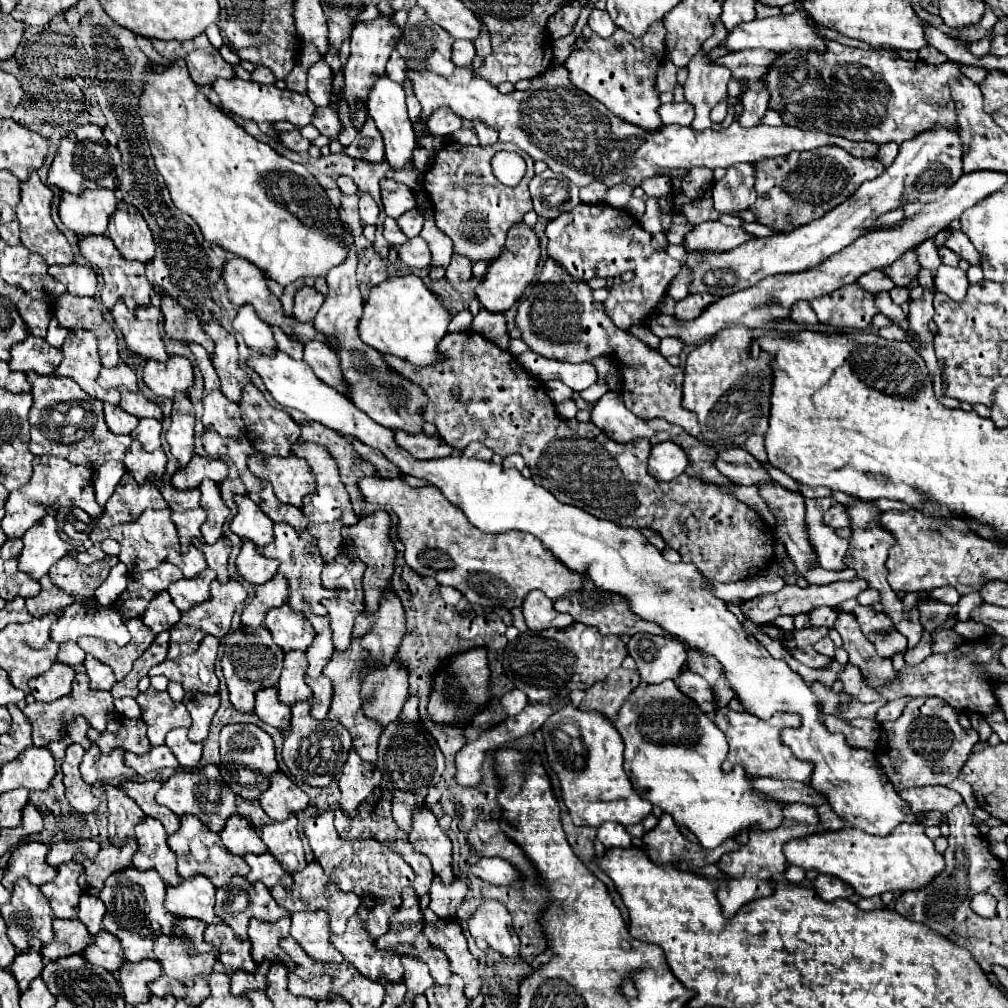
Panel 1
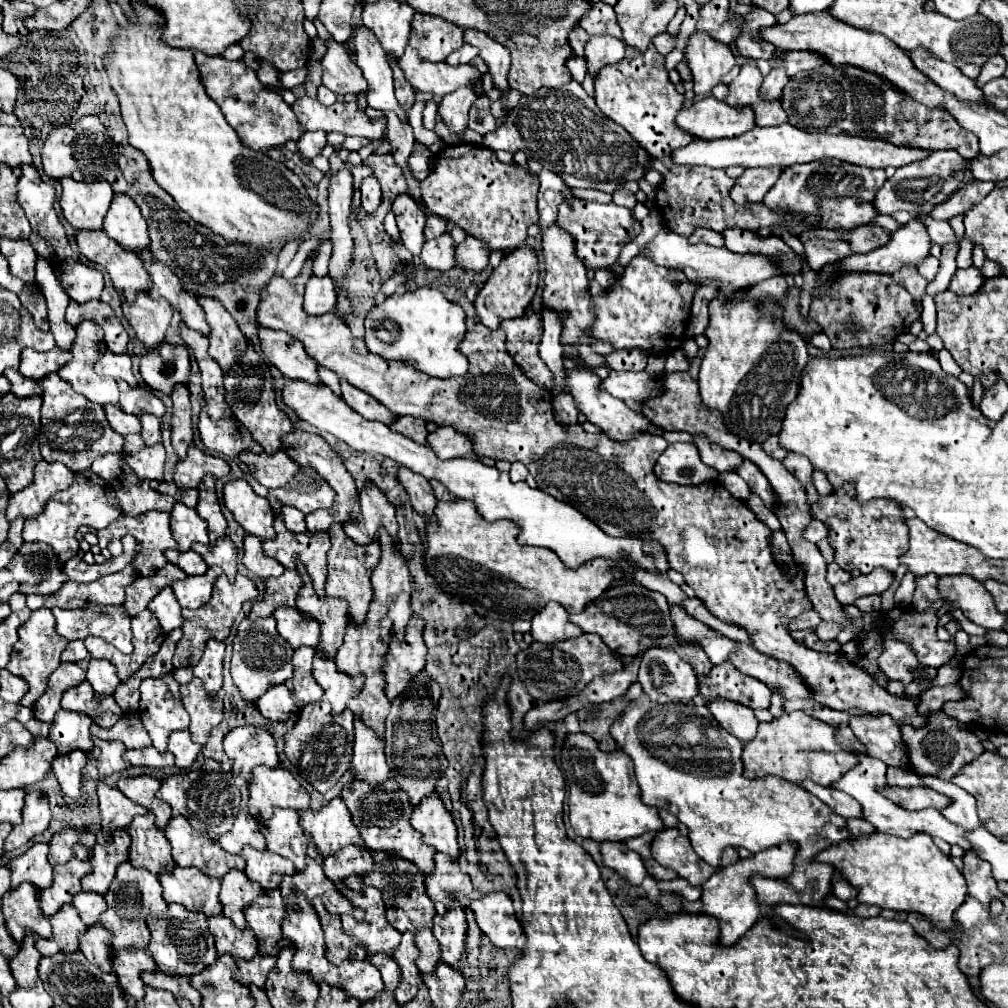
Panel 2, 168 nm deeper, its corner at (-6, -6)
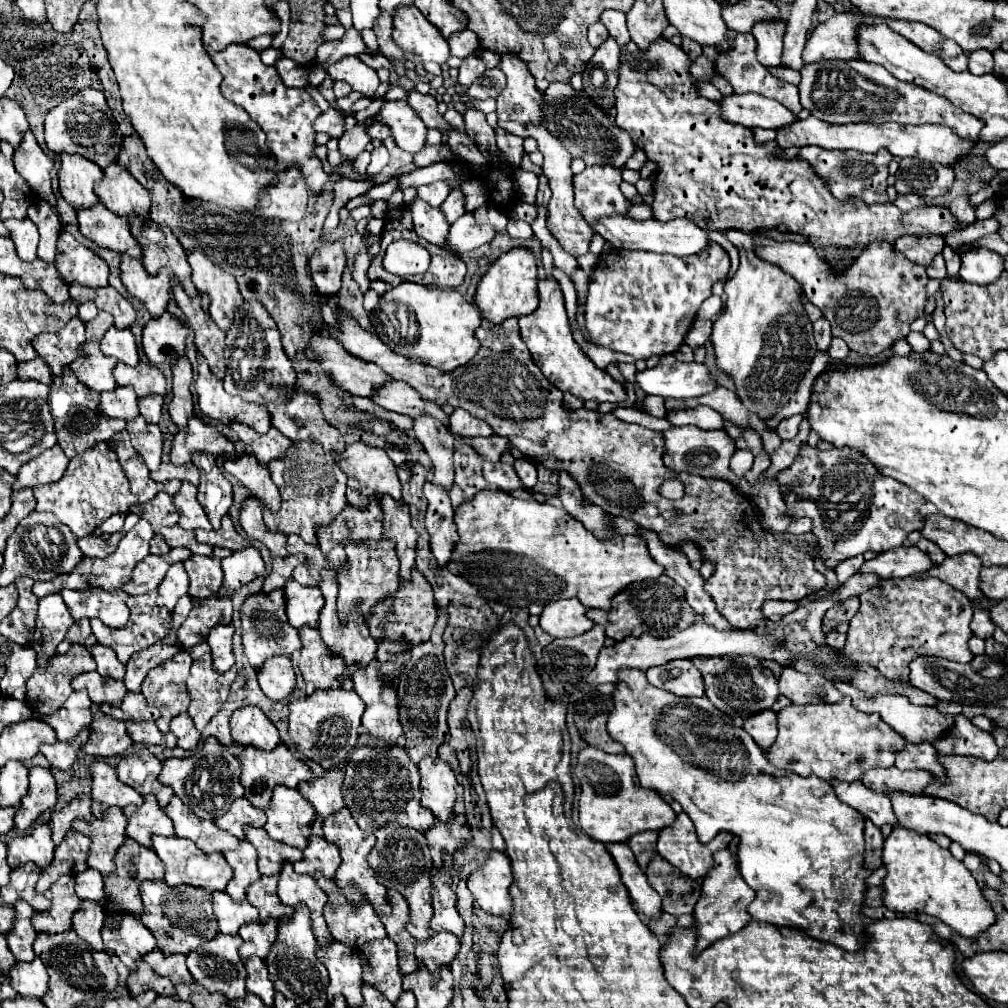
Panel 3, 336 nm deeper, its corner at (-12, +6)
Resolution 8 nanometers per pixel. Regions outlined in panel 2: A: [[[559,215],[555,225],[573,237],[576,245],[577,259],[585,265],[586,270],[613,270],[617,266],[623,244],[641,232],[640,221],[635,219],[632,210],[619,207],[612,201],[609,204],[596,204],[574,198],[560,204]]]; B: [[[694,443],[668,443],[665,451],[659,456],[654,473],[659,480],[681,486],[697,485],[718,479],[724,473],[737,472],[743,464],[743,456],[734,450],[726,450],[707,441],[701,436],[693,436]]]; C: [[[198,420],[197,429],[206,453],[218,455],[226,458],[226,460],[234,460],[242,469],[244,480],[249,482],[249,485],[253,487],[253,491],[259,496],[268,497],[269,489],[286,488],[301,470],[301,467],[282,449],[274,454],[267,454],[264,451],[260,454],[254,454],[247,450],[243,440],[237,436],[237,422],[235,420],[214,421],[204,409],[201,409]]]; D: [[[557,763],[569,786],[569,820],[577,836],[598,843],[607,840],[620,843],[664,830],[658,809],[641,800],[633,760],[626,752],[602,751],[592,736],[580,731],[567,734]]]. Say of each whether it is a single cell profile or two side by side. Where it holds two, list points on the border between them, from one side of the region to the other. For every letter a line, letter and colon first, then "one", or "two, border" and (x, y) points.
A: one
B: two, border (694, 443), (700, 458), (720, 474)
C: two, border (246, 450), (239, 455), (239, 458), (248, 468), (252, 477), (268, 489)
D: one

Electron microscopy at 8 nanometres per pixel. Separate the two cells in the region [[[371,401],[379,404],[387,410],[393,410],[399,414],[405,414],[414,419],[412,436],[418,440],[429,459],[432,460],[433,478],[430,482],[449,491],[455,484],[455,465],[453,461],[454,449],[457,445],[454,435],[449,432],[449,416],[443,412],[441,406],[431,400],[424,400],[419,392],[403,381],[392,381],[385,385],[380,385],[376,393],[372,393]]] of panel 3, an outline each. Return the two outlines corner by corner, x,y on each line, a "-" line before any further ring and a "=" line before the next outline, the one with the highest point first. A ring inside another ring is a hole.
392,381
380,385
376,393
372,393
371,401
387,410
405,414
413,419
421,416
431,416
439,420
444,428
448,428
449,416
441,406
431,400
424,400
419,392
403,381
=
431,416
416,417
411,434
432,460
433,478
430,482
444,488
444,491
451,490
455,484
453,453
457,441
454,435

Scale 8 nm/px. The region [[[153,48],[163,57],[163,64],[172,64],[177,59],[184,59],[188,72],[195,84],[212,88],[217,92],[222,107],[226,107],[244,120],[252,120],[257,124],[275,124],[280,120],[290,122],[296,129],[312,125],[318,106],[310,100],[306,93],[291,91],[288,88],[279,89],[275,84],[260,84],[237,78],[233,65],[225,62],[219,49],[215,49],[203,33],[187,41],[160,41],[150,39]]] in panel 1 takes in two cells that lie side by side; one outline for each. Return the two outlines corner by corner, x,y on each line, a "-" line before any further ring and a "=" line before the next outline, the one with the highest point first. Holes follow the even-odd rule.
203,33
187,41
160,41
150,39
153,48
163,57
163,64
184,59
195,84
212,88
215,81
236,77
233,65
225,62
=
241,78
220,79
215,81
212,89
217,92
222,107
226,107
244,120
252,120
257,124
275,124
280,120
290,122
296,129
312,125
318,106
310,100
306,93
291,91
288,88
279,89
275,84
260,84
260,82
246,81

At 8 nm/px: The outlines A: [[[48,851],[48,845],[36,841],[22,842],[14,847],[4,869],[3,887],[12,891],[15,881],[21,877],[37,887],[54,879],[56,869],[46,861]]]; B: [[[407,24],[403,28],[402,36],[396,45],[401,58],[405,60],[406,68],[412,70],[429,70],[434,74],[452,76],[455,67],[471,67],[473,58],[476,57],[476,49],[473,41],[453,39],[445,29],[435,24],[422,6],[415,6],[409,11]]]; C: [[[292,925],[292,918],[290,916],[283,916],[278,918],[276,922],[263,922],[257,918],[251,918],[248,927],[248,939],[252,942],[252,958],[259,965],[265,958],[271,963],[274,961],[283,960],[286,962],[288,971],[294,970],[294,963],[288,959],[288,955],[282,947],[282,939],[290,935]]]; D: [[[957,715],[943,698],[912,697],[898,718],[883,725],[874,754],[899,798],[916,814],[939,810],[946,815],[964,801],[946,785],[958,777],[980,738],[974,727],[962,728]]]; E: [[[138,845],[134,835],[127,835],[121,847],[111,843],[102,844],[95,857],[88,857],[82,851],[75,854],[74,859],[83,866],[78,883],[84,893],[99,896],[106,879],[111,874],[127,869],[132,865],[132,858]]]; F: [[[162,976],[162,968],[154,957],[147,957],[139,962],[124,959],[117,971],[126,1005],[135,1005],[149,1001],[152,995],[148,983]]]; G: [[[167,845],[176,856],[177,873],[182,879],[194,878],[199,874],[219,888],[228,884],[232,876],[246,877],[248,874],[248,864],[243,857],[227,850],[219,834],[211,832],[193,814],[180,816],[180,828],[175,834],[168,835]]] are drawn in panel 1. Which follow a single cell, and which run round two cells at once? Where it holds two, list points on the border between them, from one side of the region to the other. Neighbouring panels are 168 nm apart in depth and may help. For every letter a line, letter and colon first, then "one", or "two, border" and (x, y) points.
A: one
B: two, border (455, 39), (450, 50), (450, 59), (455, 66)
C: one
D: two, border (945, 785), (911, 786), (897, 791)
E: one
F: one
G: one

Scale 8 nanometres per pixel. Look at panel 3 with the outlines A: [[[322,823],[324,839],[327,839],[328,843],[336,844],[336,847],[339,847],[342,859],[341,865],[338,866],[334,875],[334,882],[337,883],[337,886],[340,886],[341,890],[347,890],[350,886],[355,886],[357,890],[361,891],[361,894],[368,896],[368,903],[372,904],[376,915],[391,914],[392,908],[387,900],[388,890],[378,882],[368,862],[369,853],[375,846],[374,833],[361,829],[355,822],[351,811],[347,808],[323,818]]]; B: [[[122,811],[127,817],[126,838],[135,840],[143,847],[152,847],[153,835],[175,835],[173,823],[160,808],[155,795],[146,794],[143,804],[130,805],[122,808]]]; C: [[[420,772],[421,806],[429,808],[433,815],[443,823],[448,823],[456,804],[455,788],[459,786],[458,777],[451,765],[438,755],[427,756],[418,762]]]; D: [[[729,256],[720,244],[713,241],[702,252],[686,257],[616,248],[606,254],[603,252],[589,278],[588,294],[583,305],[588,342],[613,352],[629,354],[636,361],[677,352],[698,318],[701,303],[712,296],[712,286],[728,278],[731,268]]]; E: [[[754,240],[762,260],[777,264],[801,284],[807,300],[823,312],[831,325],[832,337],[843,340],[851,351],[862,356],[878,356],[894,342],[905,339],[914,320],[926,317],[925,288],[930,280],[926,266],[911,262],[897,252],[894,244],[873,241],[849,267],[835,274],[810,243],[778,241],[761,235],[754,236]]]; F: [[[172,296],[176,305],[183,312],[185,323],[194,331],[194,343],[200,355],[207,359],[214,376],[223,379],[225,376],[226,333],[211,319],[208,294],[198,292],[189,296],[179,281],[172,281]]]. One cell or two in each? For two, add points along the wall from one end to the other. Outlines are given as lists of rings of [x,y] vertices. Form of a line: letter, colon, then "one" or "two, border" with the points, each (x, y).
A: one
B: one
C: one
D: one
E: one
F: one

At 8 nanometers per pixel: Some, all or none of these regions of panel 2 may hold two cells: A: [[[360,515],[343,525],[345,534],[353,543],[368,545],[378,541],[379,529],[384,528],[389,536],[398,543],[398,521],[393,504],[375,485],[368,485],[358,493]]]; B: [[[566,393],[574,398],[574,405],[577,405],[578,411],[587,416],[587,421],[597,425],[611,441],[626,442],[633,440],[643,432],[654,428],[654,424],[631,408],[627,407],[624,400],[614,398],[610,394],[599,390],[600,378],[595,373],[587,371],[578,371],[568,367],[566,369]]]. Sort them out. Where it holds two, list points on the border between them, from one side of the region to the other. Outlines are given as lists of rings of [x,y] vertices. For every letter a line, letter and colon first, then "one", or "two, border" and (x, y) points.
A: one
B: one

